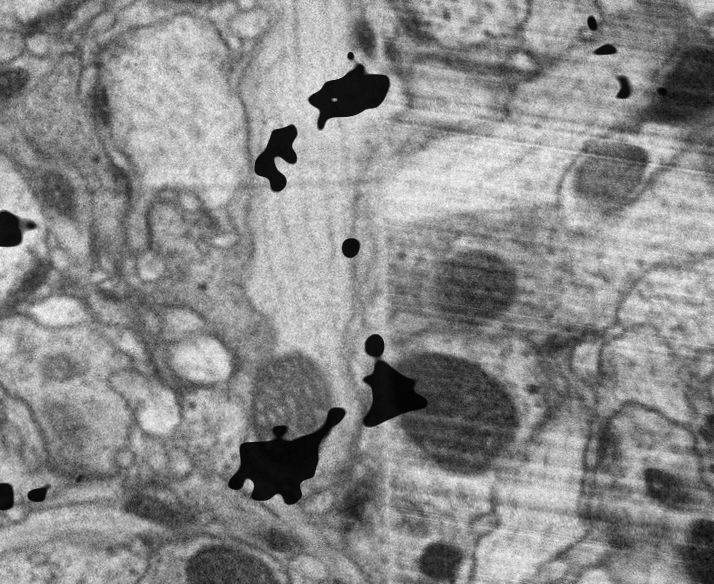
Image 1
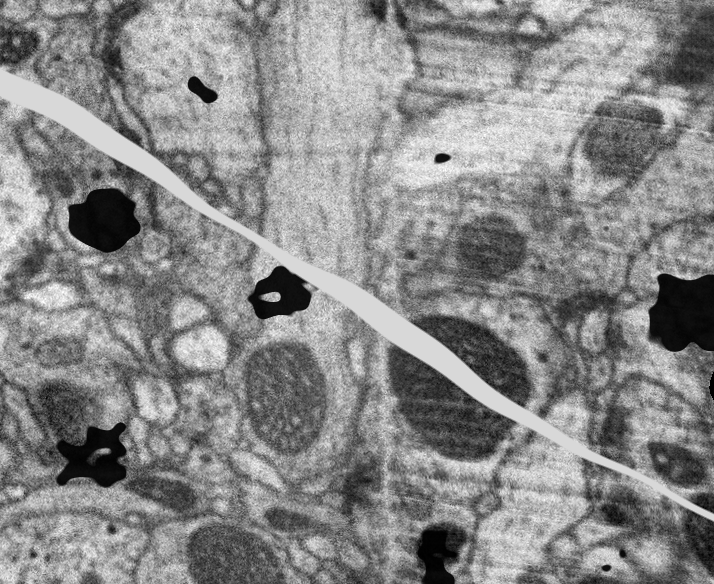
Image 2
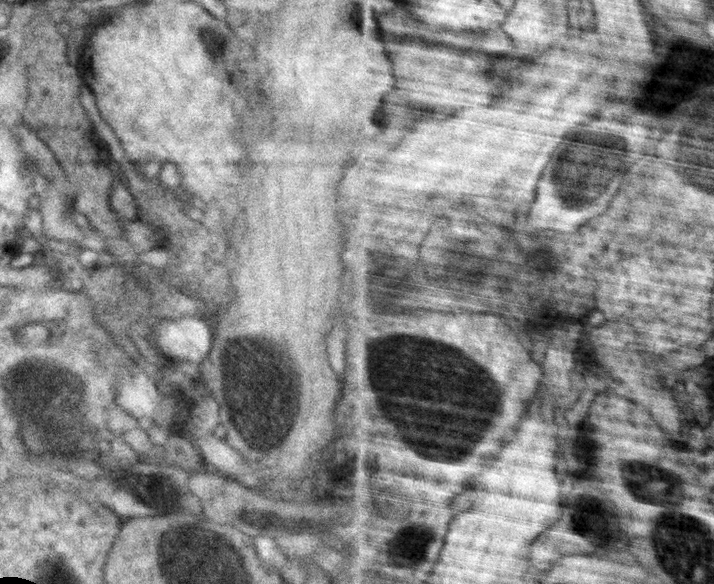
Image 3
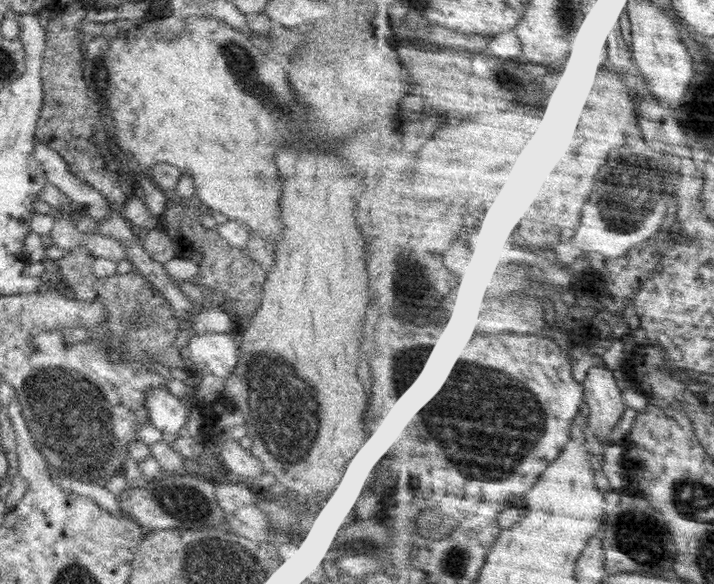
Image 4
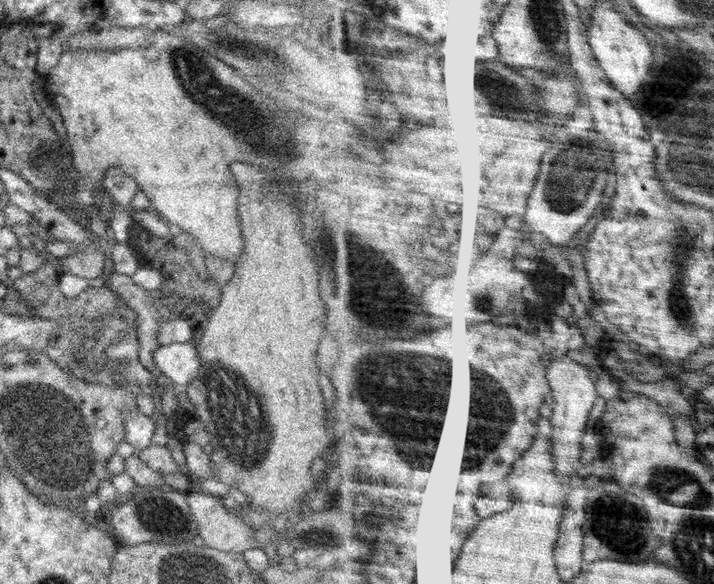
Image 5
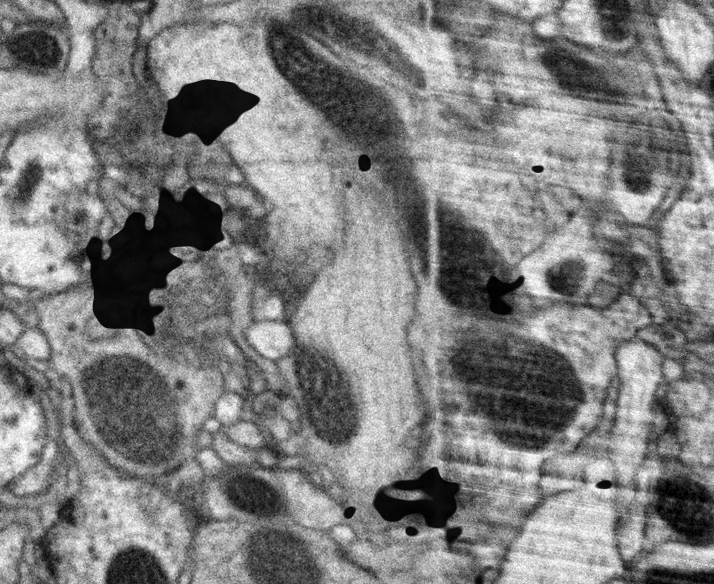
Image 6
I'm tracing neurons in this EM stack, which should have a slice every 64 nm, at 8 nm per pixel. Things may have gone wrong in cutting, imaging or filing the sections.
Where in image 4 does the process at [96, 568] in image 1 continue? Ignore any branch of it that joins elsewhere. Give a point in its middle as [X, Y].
[59, 562]

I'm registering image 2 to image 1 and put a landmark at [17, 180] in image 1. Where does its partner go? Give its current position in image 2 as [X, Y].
[17, 162]

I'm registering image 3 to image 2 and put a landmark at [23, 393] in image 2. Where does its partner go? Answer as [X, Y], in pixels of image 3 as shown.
[1, 377]

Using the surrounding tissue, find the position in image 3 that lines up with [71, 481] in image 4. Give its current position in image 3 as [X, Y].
[51, 470]

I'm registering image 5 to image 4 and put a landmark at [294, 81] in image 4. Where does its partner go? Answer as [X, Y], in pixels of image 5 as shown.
[245, 85]

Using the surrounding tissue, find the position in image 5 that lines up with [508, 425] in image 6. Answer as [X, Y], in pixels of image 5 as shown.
[419, 446]

